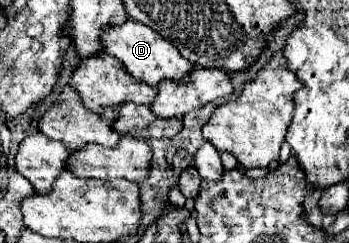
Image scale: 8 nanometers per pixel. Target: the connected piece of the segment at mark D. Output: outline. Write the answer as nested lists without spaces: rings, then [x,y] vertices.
[[[127,20],[119,26],[107,26],[107,30],[101,34],[101,44],[103,44],[105,54],[119,58],[123,62],[123,66],[131,72],[133,78],[147,82],[149,86],[155,86],[163,78],[179,80],[179,78],[183,78],[183,74],[193,70],[193,64],[187,62],[179,54],[179,50],[175,50],[175,46],[171,42],[167,42],[159,34],[155,34],[149,26],[143,26],[141,22],[135,22],[135,20]]]

